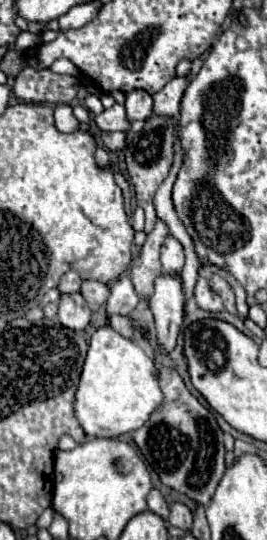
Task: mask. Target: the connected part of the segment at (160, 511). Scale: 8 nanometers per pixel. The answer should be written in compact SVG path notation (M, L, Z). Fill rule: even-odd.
M152 488L150 490L150 494L148 494L148 508L154 514L162 516L164 520L168 518L168 504L166 504L166 500L164 500L164 496L162 496L162 492L158 488Z

